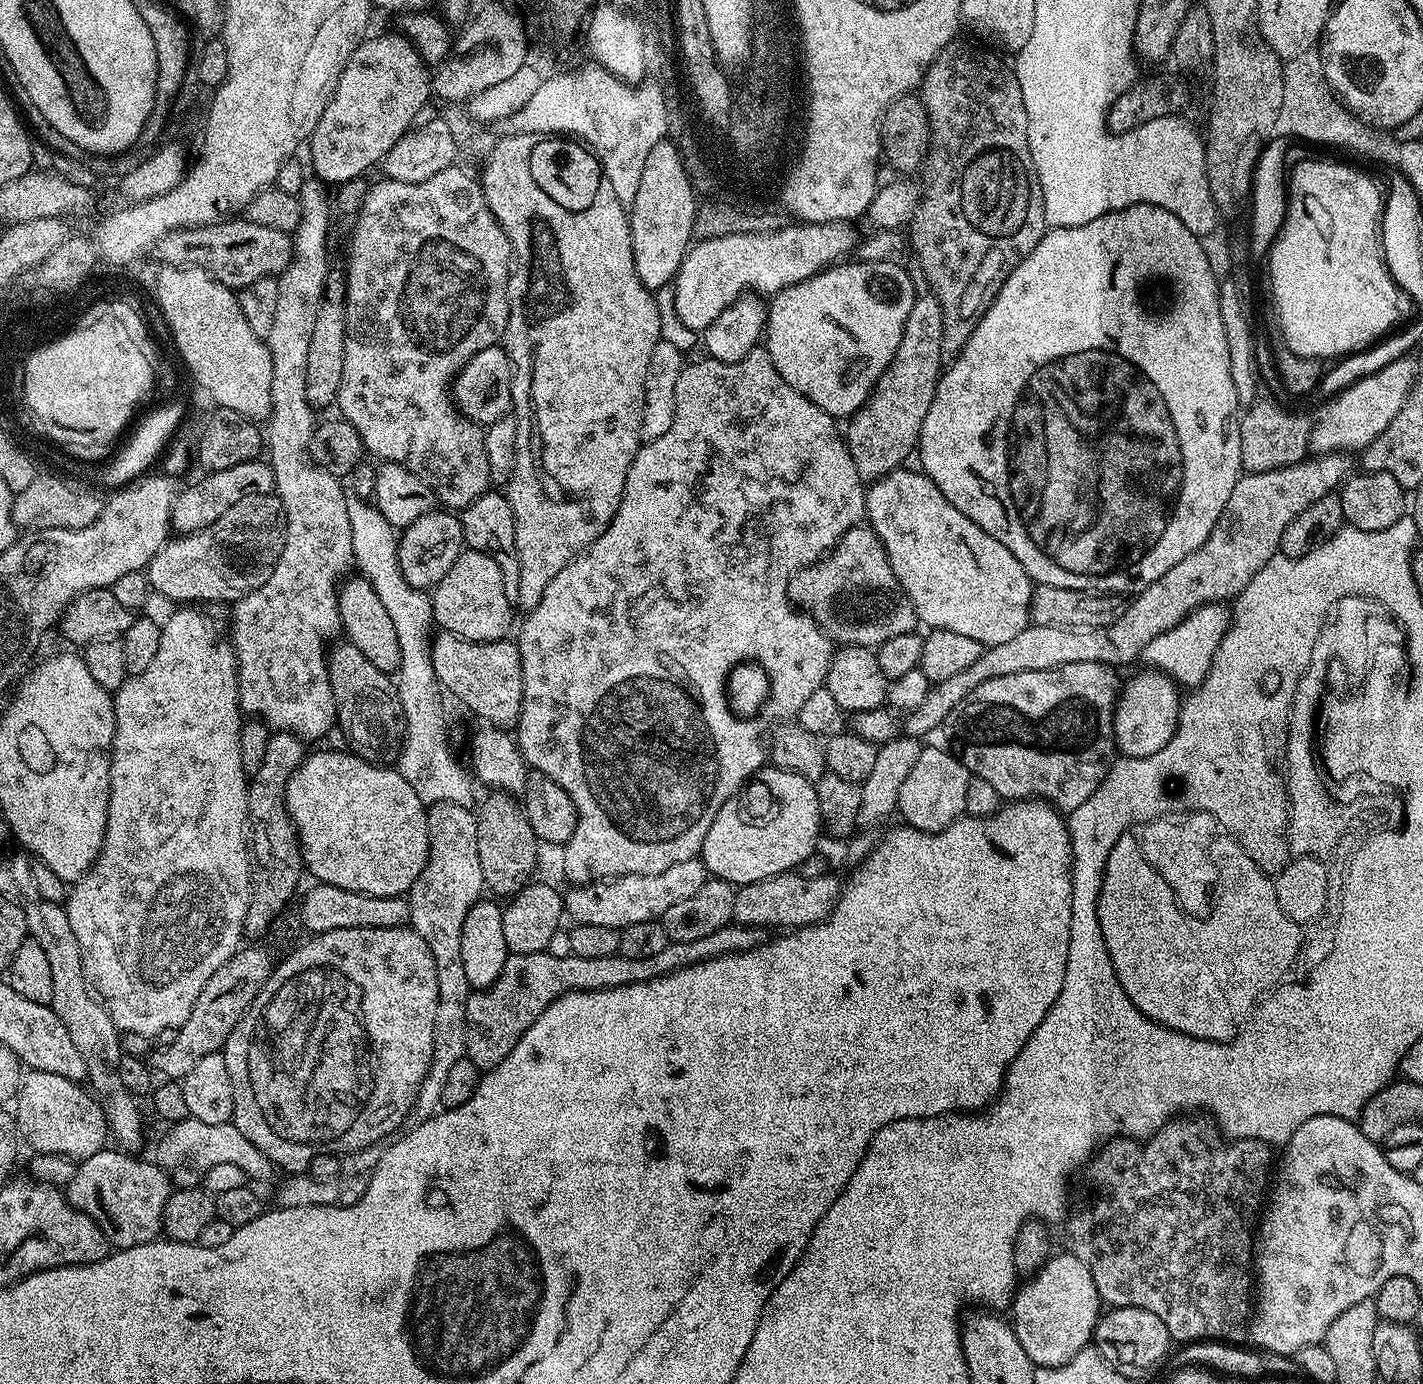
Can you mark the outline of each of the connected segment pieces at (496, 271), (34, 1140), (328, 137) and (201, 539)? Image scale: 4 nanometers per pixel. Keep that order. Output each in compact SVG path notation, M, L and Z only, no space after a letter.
M453 166L440 173L434 174L434 178L426 178L426 182L398 182L397 180L389 180L380 178L380 181L369 187L368 192L364 196L364 201L360 204L360 211L355 217L356 229L352 232L352 245L348 248L348 272L346 271L346 287L344 290L344 313L346 314L346 359L342 365L342 386L336 395L336 404L340 408L339 415L350 422L350 426L354 426L354 430L358 430L358 434L364 442L364 447L369 453L372 452L376 456L381 456L381 461L389 464L400 464L406 470L410 470L414 474L418 474L418 478L422 478L422 482L426 482L426 486L432 488L432 492L436 496L437 501L445 509L462 510L466 506L470 506L470 502L474 502L482 495L489 491L492 479L490 478L490 462L486 462L486 442L484 441L485 429L481 425L475 424L473 420L467 420L462 413L456 409L456 405L452 399L450 391L456 375L464 369L466 362L470 362L470 358L474 358L474 354L478 354L482 350L491 348L501 343L504 331L506 330L506 322L508 321L508 282L510 279L510 265L512 263L512 247L506 238L503 230L500 229L500 222L494 218L494 214L488 206L484 198L484 192L480 189L480 181L475 175L471 176L468 172L463 172L460 166Z
M29 1071L23 1077L20 1091L14 1099L14 1115L16 1127L23 1143L27 1147L29 1144L33 1148L31 1151L36 1154L42 1152L46 1154L62 1154L63 1156L69 1156L71 1160L79 1162L86 1159L87 1156L98 1154L110 1140L108 1123L104 1117L101 1101L83 1083L70 1078L62 1078L62 1074Z
M375 34L369 35L358 46L358 50L354 50L354 54L350 58L350 62L346 62L346 70L342 70L342 78L338 78L338 86L334 90L334 94L330 98L330 102L326 106L326 110L322 110L322 118L318 118L318 126L314 126L310 137L310 145L312 144L312 166L310 162L310 168L314 171L315 179L323 182L325 185L333 184L333 186L339 186L342 184L348 184L352 180L361 179L372 167L379 165L384 159L384 155L387 154L399 140L409 132L414 122L414 114L417 113L423 104L427 103L432 96L432 81L430 79L429 65L424 63L423 58L418 54L418 50L414 45L409 42L404 36L399 34L393 34L393 36L375 36Z
M248 496L238 506L230 506L218 522L201 532L189 532L179 538L169 539L168 543L160 549L159 554L147 566L148 580L152 583L153 593L158 597L165 596L168 600L176 602L196 602L202 600L209 602L223 600L235 602L246 594L262 587L274 574L274 566L282 554L282 546L286 538L286 518L284 507L279 496Z

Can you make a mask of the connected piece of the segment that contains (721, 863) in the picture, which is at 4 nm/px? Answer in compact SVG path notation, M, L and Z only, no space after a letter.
M765 766L737 795L724 803L722 810L718 810L714 822L710 822L710 830L706 830L699 859L704 861L704 867L715 879L733 886L743 886L799 869L801 862L817 851L816 839L819 836L822 836L822 825L815 783L784 768Z

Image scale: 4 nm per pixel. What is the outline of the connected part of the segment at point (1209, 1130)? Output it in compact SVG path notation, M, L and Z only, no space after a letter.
M1200 1114L1177 1115L1165 1122L1161 1128L1157 1128L1155 1136L1147 1137L1145 1144L1148 1145L1145 1148L1136 1138L1113 1138L1103 1145L1098 1155L1091 1161L1087 1172L1089 1171L1090 1179L1097 1180L1112 1195L1112 1201L1109 1204L1096 1204L1093 1208L1084 1208L1081 1212L1073 1211L1067 1217L1066 1248L1072 1255L1086 1262L1086 1270L1090 1270L1094 1286L1098 1286L1098 1294L1105 1305L1112 1308L1141 1308L1150 1310L1150 1314L1158 1314L1158 1318L1166 1322L1166 1330L1173 1341L1240 1342L1243 1341L1243 1336L1245 1339L1249 1335L1250 1317L1254 1311L1254 1233L1258 1228L1258 1217L1261 1215L1262 1205L1270 1188L1270 1177L1274 1172L1273 1149L1263 1140L1238 1140L1231 1145L1233 1148L1227 1148L1226 1145L1220 1144L1222 1136L1217 1125L1212 1122L1207 1124L1203 1118L1205 1119Z

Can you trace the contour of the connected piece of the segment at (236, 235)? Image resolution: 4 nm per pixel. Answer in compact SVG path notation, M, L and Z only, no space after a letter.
M229 218L205 228L179 228L165 239L162 249L172 256L171 263L178 268L200 268L221 280L227 288L241 290L259 279L279 277L292 260L292 236L269 226L256 225L247 218Z

